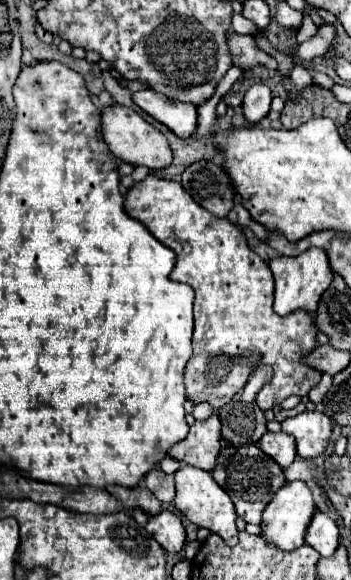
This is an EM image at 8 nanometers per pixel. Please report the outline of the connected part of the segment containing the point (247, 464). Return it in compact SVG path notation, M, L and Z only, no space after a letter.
M226 444L218 456L216 468L210 474L222 486L222 490L232 498L236 514L244 518L248 524L262 522L260 518L266 504L270 502L270 498L274 498L274 494L286 482L282 468L268 454L264 454L256 444L244 444L244 446Z

